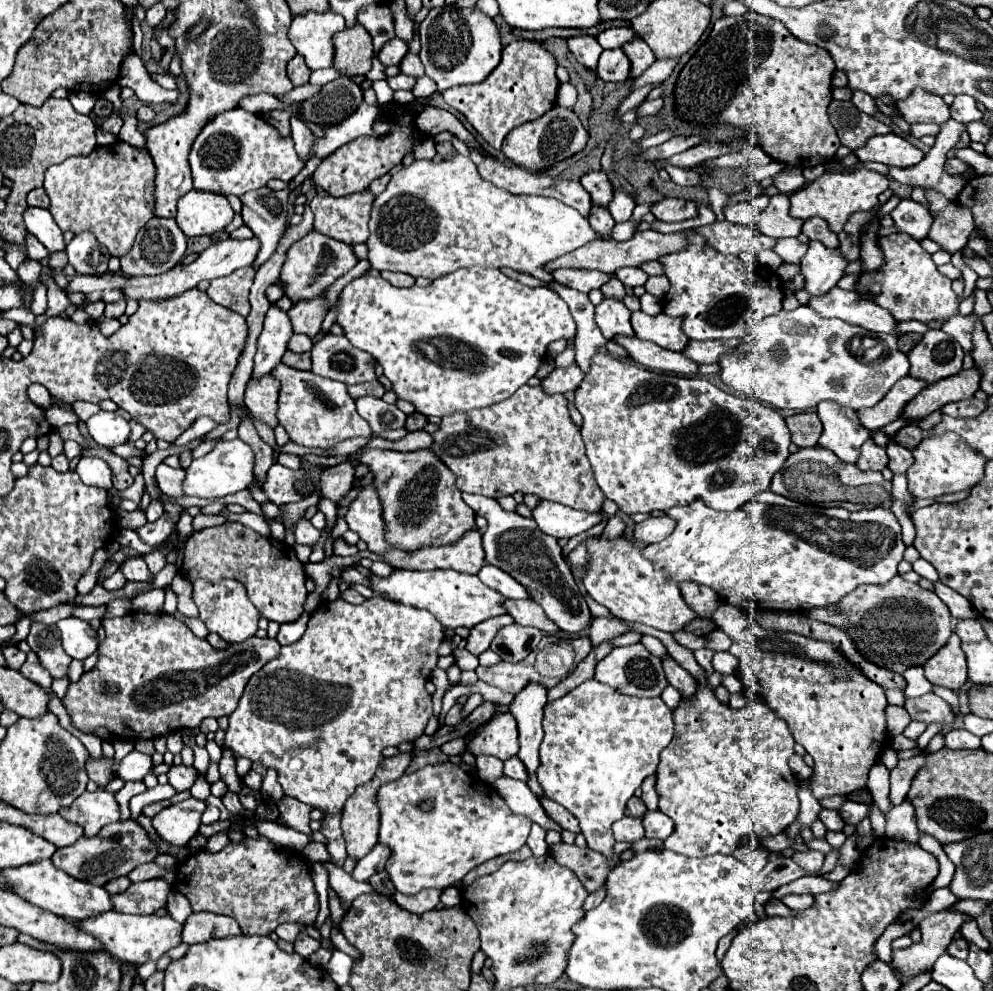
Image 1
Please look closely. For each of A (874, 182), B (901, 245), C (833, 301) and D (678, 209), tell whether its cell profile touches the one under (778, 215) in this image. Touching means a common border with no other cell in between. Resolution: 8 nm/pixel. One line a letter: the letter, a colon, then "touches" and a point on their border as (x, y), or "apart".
A: touches (790, 210)
B: apart
C: apart
D: apart

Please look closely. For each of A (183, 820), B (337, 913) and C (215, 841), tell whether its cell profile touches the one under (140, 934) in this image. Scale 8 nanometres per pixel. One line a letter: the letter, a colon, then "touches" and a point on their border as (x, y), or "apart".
A: apart
B: apart
C: apart

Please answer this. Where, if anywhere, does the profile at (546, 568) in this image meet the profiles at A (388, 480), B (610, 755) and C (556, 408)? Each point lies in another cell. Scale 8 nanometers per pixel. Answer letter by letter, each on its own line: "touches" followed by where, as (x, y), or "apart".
A: touches (467, 504)
B: apart
C: touches (480, 494)

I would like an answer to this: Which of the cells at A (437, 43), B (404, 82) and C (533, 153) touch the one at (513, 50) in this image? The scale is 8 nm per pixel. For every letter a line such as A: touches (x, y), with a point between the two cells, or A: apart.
A: touches (477, 82)
B: apart
C: touches (526, 122)

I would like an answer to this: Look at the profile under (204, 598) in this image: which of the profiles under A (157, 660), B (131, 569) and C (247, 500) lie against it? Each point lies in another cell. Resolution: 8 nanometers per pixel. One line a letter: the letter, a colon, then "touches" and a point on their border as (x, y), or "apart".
A: touches (242, 640)
B: apart
C: apart

